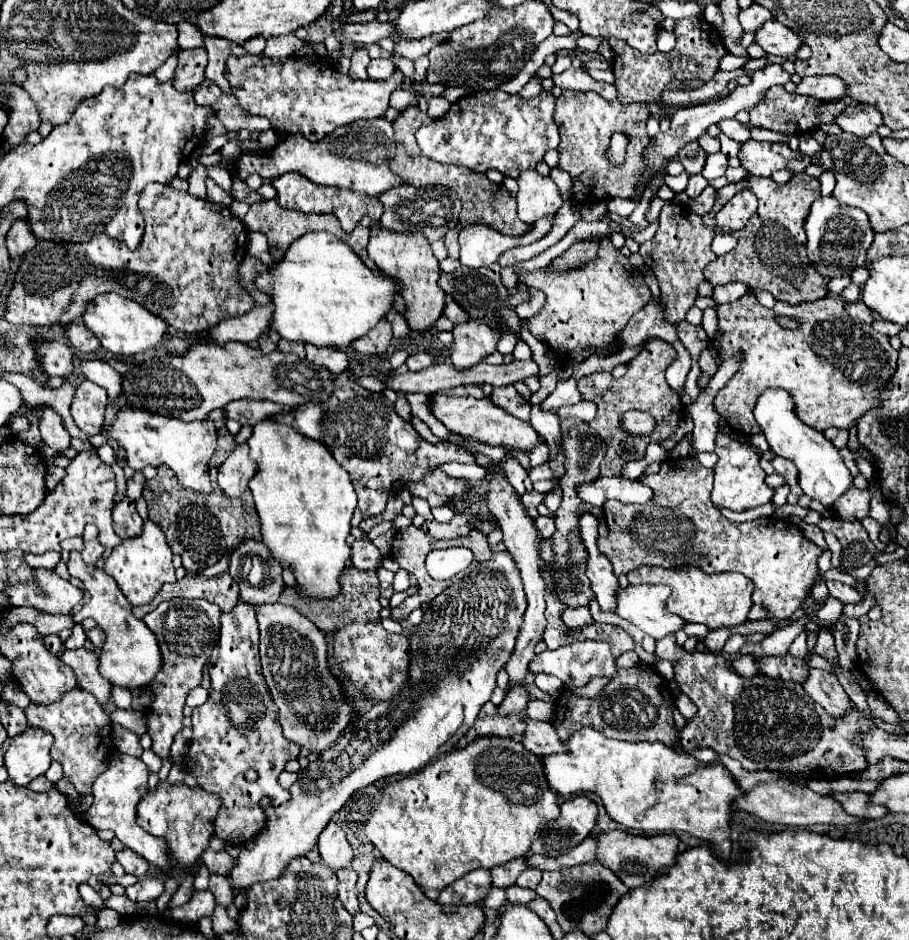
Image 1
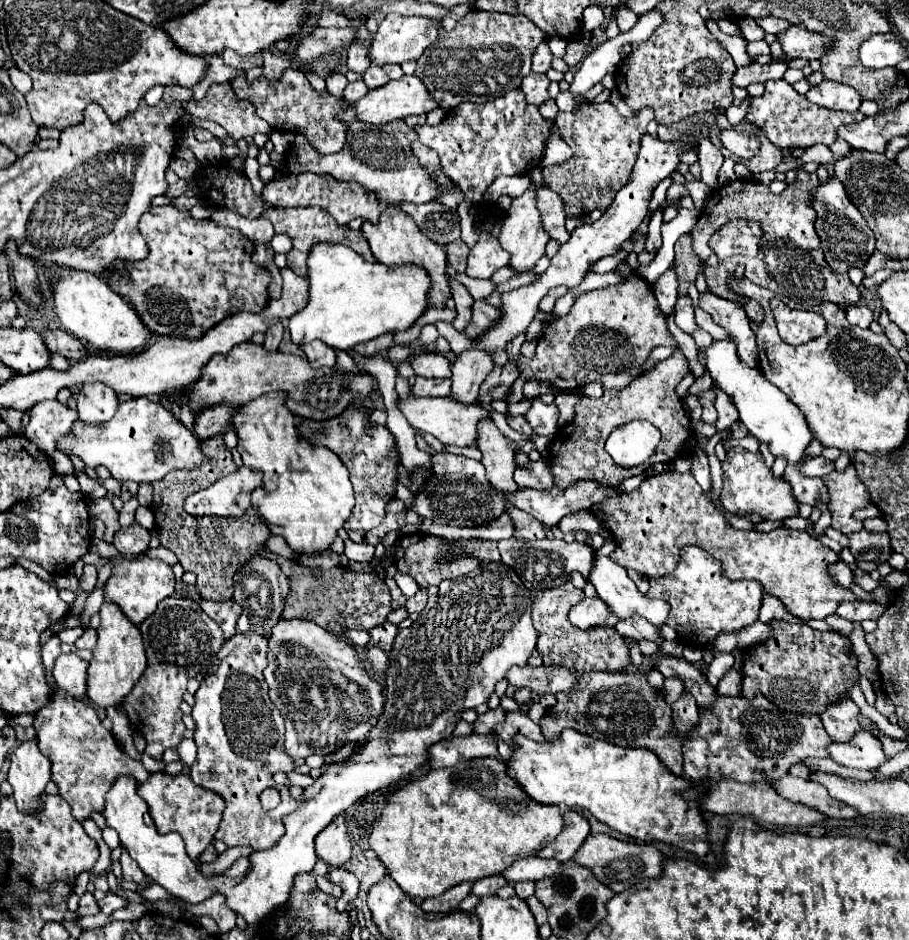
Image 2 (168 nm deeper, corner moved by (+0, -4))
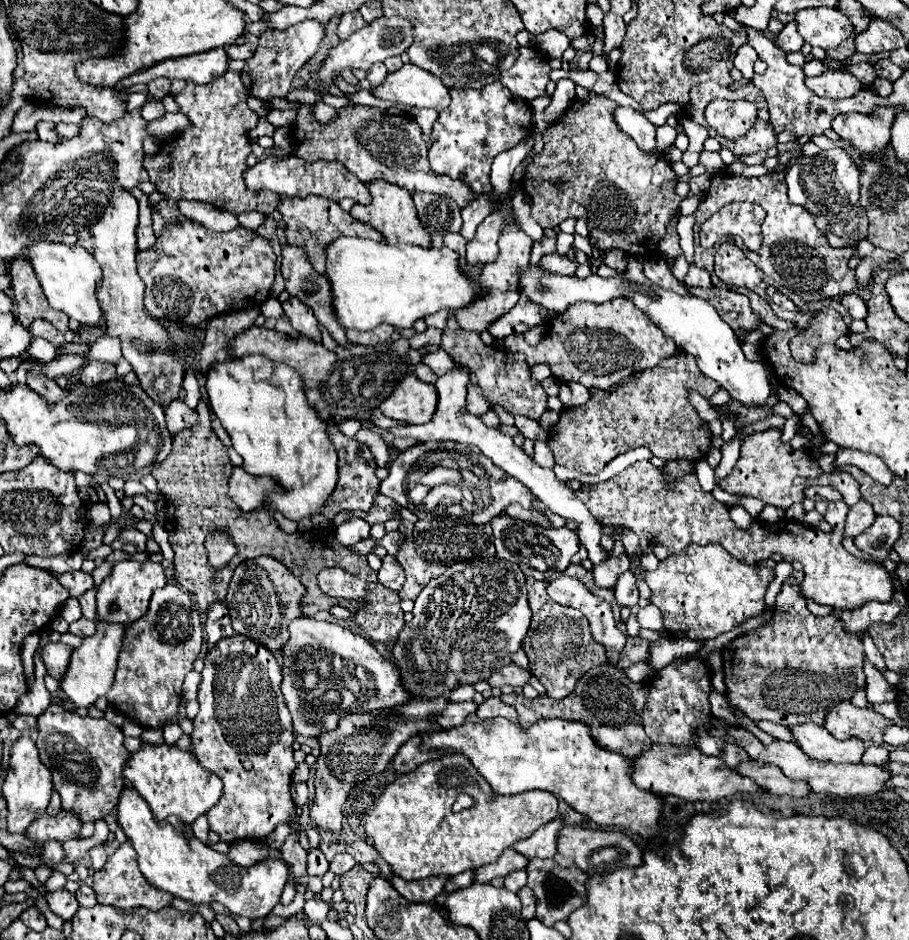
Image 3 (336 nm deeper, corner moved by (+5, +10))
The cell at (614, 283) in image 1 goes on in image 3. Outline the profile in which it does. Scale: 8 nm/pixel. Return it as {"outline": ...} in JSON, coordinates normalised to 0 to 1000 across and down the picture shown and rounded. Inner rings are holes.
{"outline":[[[679,316],[659,324],[635,320],[626,324],[619,335],[604,341],[602,359],[589,369],[580,367],[573,356],[560,356],[556,361],[556,371],[562,376],[578,376],[580,388],[602,386],[615,405],[635,405],[646,414],[670,414],[692,399],[721,390],[727,382],[745,376],[743,363],[732,359],[729,352],[690,316]]]}

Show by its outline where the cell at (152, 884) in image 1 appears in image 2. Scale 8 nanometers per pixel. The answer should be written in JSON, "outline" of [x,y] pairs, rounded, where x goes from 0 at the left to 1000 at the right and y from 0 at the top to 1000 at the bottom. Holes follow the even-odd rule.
{"outline":[[[119,950],[114,956],[108,959],[108,965],[110,965],[112,971],[123,971],[123,969],[136,965],[136,963],[139,963],[139,959],[132,956],[132,954],[128,954],[128,952],[123,952],[123,950]]]}

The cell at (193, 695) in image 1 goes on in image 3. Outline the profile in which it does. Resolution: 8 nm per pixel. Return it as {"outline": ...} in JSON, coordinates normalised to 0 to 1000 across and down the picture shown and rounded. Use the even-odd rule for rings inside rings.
{"outline":[[[217,714],[206,716],[204,727],[201,727],[201,744],[204,746],[217,741],[217,729],[219,729],[219,724],[221,724],[221,716],[217,716]]]}

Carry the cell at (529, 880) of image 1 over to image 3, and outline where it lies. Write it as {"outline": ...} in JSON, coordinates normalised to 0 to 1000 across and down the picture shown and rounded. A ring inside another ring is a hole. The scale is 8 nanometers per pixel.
{"outline":[[[564,927],[556,933],[556,946],[569,950],[575,941],[580,939],[580,929],[578,927]]]}

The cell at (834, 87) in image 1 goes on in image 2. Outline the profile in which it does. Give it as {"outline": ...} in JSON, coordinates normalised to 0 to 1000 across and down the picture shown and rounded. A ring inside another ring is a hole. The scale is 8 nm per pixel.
{"outline":[[[904,86],[902,90],[895,90],[887,99],[887,103],[891,110],[898,110],[902,114],[917,116],[917,118],[933,118],[933,120],[944,118],[948,110],[946,101],[937,93],[920,86]]]}

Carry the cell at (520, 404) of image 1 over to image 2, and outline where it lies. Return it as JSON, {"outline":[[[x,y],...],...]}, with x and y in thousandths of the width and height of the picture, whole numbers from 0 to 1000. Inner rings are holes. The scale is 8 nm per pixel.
{"outline":[[[570,441],[570,444],[559,444],[559,452],[565,456],[565,459],[570,459],[570,461],[574,461],[574,463],[585,463],[585,456],[581,454],[581,448],[576,446],[576,441]]]}

